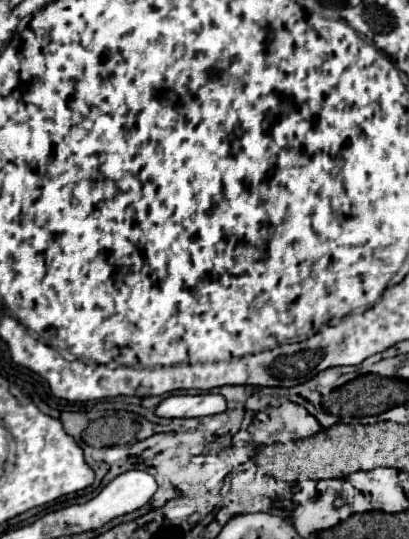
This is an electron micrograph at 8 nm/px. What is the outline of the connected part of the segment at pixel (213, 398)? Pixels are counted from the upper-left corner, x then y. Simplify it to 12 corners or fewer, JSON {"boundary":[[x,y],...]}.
{"boundary":[[215,393],[171,395],[157,417],[203,417],[223,413],[227,401]]}

